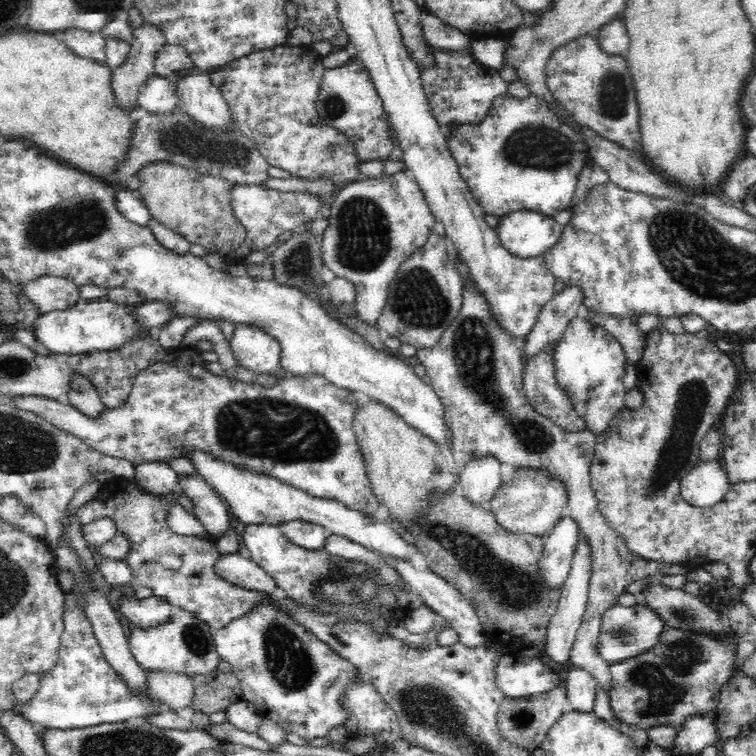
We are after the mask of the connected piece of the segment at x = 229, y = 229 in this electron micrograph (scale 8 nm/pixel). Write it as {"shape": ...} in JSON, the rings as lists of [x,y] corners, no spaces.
{"shape":[[[169,161],[152,162],[136,174],[140,179],[140,186],[136,189],[136,193],[148,208],[152,220],[185,236],[191,243],[200,244],[207,253],[218,254],[228,263],[231,262],[228,256],[240,249],[240,244],[248,236],[248,229],[233,212],[230,197],[233,187],[228,180],[202,175],[196,170],[172,165]]]}

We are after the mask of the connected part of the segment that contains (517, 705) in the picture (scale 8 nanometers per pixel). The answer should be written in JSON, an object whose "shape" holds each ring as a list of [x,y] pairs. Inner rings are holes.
{"shape":[[[564,685],[532,698],[505,698],[497,712],[499,733],[517,747],[528,748],[530,751],[538,749],[550,727],[566,711],[567,703],[567,689]]]}

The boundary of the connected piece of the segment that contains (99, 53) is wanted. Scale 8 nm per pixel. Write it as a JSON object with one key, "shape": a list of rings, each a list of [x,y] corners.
{"shape":[[[68,28],[64,32],[62,41],[74,54],[80,57],[94,59],[94,61],[105,62],[105,44],[100,31],[88,32],[78,28]]]}

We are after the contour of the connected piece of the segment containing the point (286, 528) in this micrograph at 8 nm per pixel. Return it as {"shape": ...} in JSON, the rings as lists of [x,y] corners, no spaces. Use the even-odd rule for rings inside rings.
{"shape":[[[304,521],[283,522],[278,527],[292,544],[308,550],[318,550],[324,547],[329,534],[323,526]]]}

